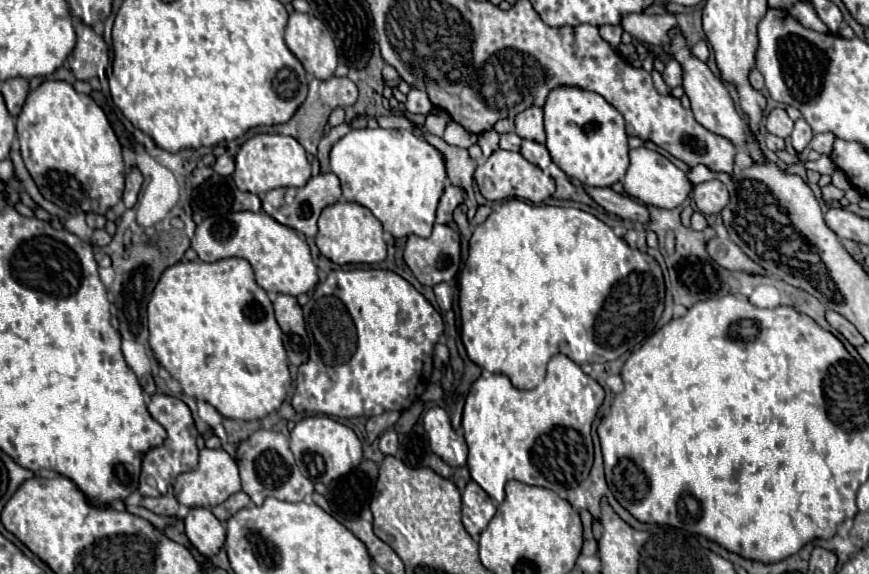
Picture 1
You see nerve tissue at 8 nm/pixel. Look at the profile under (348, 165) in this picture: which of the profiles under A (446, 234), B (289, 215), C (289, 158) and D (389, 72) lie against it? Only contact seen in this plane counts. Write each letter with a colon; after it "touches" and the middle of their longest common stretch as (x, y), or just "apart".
A: touches (422, 236)
B: touches (339, 183)
C: apart
D: apart

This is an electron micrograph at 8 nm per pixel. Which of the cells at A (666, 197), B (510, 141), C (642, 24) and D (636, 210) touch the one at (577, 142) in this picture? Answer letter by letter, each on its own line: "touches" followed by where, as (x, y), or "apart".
A: touches (628, 164)
B: apart
C: apart
D: touches (596, 186)

